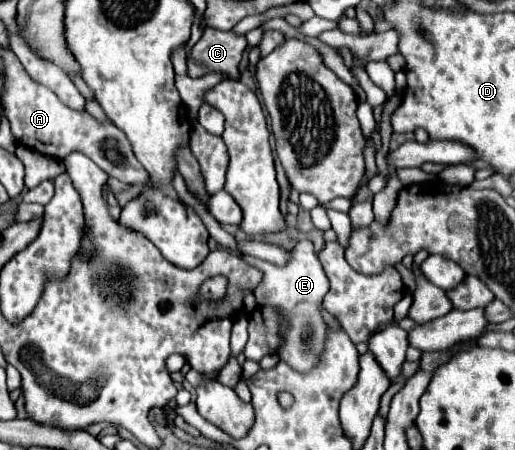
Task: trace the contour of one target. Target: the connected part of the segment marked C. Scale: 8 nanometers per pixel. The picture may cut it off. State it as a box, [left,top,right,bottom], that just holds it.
[188,28,246,80]

